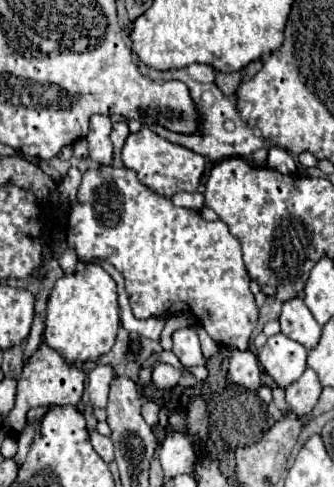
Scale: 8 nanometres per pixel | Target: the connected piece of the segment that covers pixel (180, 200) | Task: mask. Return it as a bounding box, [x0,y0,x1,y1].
[171,191,203,211]

